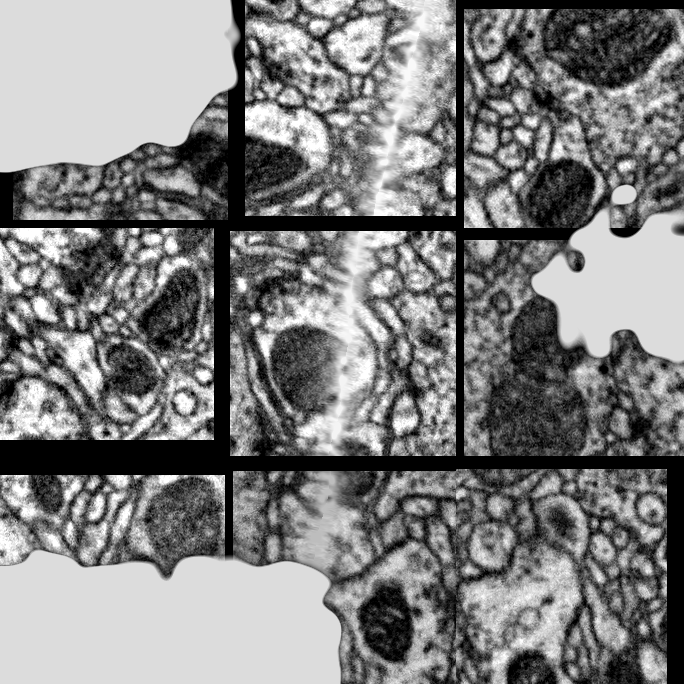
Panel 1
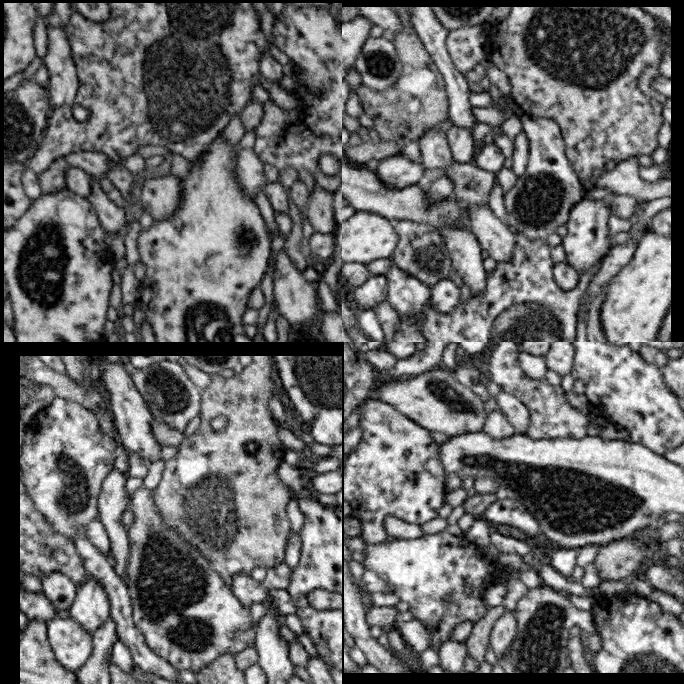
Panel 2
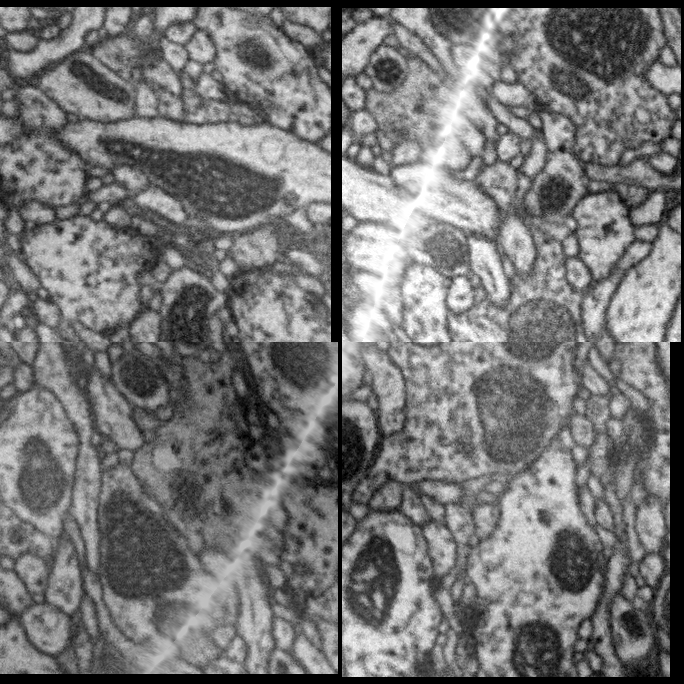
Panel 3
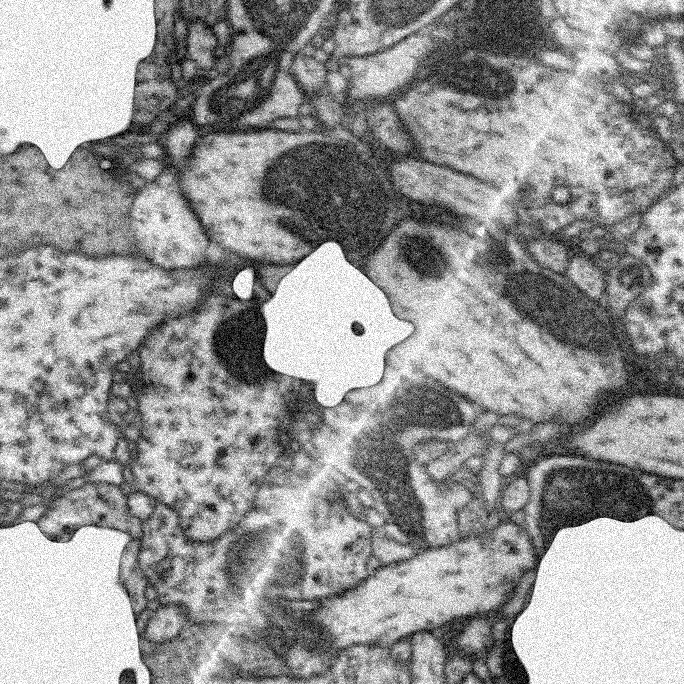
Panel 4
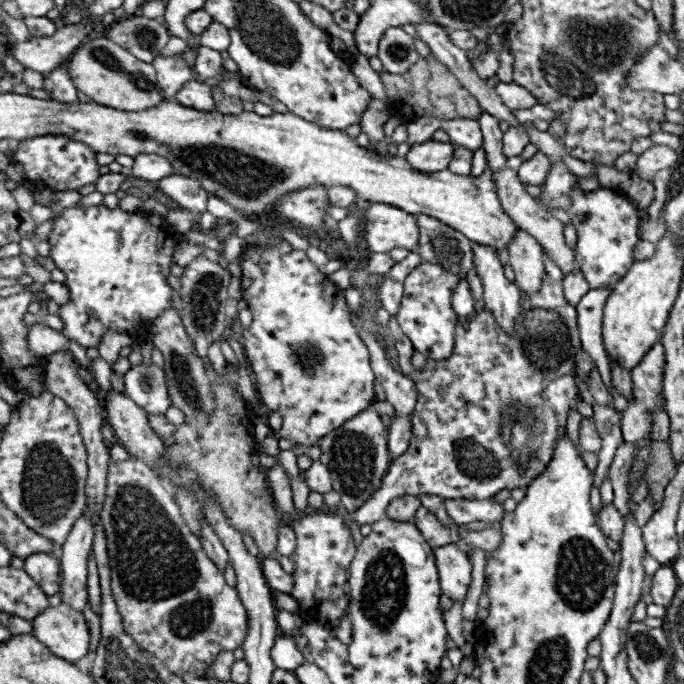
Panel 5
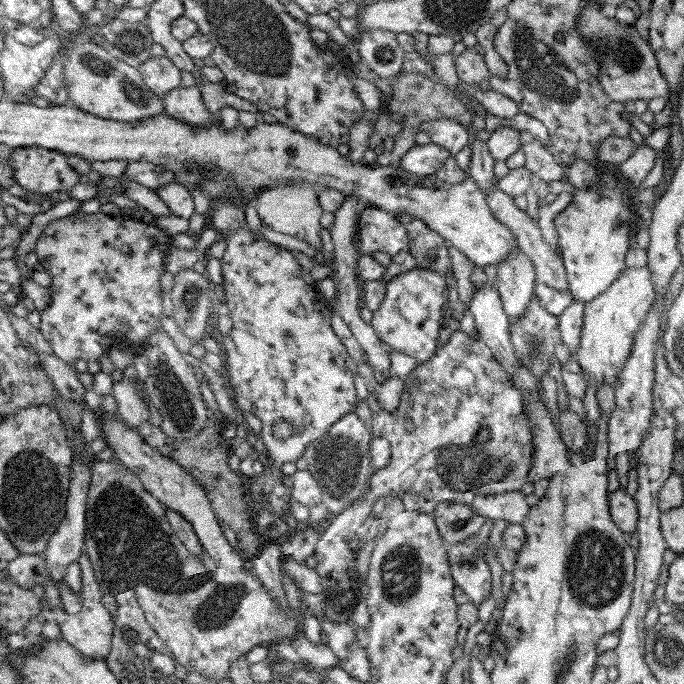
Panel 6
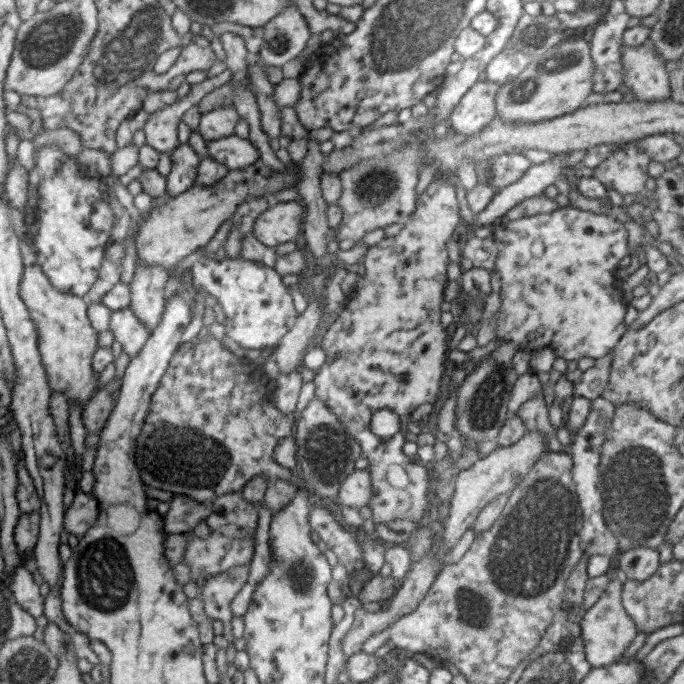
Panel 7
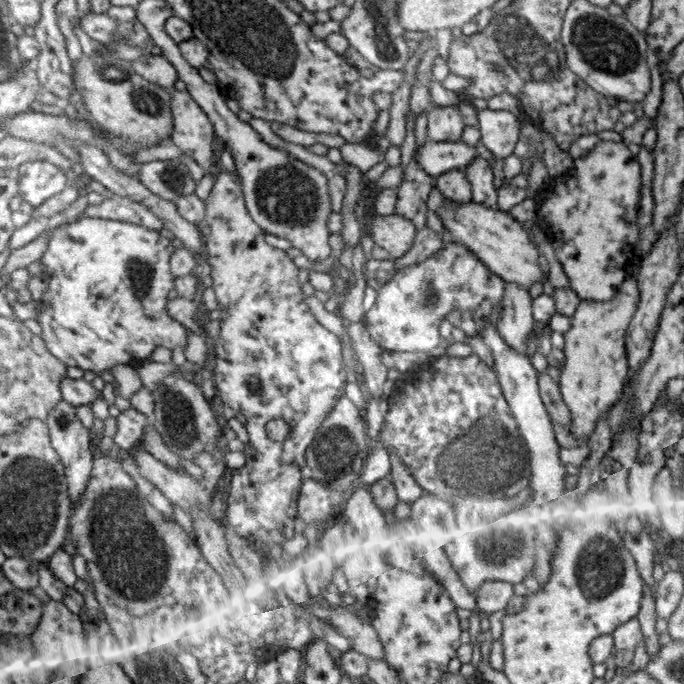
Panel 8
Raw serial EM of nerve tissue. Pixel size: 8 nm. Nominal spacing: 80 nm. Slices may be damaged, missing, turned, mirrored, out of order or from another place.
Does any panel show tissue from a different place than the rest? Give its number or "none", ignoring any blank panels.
4

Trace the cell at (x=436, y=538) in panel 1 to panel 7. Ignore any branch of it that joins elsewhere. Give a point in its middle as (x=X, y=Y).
(x=221, y=590)

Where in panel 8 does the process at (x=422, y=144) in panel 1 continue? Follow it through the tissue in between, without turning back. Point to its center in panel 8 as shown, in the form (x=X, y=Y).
(x=435, y=157)

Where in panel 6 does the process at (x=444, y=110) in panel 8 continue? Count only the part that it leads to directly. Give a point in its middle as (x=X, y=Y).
(x=445, y=133)

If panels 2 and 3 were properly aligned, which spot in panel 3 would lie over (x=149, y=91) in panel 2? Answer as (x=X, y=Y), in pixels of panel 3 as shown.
(x=477, y=416)

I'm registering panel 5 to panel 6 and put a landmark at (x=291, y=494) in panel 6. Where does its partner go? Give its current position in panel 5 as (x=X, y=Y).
(x=307, y=488)

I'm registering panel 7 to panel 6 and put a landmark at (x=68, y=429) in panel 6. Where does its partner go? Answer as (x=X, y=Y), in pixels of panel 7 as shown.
(x=599, y=423)

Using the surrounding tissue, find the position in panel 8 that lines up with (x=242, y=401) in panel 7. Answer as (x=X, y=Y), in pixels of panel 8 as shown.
(x=419, y=408)

